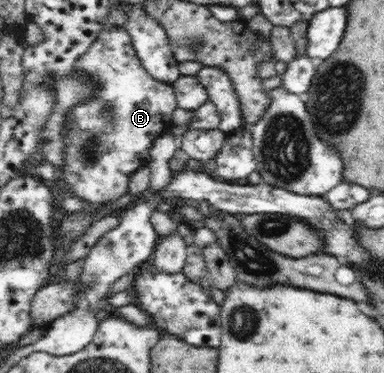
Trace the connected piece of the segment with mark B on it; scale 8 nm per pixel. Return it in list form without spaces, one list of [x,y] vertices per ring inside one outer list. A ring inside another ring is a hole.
[[[112,25],[99,32],[99,38],[93,42],[85,54],[82,54],[74,64],[76,70],[93,76],[99,86],[99,96],[90,103],[85,103],[73,111],[70,118],[70,136],[74,146],[68,148],[68,166],[64,172],[64,180],[82,196],[82,200],[108,204],[120,201],[130,184],[130,175],[138,168],[146,167],[150,160],[149,151],[154,142],[171,127],[171,117],[177,110],[177,99],[172,83],[154,79],[143,66],[136,54],[130,35],[125,27]]]

